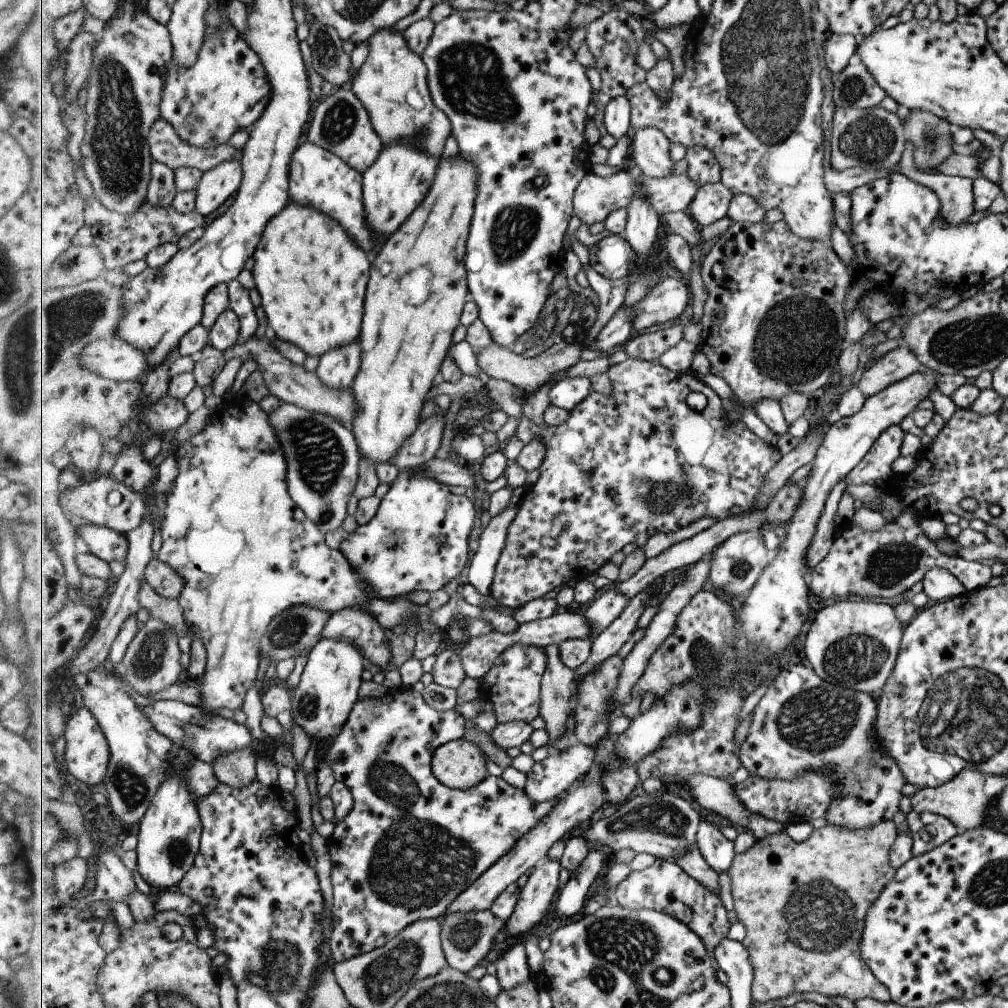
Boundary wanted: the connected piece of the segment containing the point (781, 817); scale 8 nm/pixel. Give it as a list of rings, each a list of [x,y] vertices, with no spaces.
[[[815,771],[807,772],[801,778],[795,778],[793,782],[789,782],[789,780],[767,780],[750,775],[747,780],[735,785],[735,792],[747,810],[763,814],[767,819],[782,822],[785,825],[808,821],[810,818],[813,820],[824,818],[831,802],[837,796],[831,775],[819,774]]]

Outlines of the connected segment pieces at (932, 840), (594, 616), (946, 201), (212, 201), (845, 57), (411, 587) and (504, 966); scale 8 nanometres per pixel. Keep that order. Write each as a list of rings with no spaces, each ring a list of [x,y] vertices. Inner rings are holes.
[[[910,811],[905,818],[911,836],[912,856],[919,856],[947,842],[959,832],[946,818],[933,812]]]
[[[614,585],[601,591],[584,613],[585,618],[589,620],[589,626],[593,626],[593,638],[596,639],[604,630],[607,630],[621,616],[629,603],[629,598],[617,592]]]
[[[903,130],[903,152],[900,156],[898,172],[909,177],[913,182],[925,185],[935,193],[939,208],[935,218],[941,218],[945,224],[953,226],[966,222],[974,212],[972,181],[965,177],[951,175],[925,174],[914,167],[913,144],[909,142],[909,132]]]
[[[238,160],[223,162],[221,166],[204,172],[196,190],[196,210],[203,216],[209,216],[215,210],[219,210],[231,198],[231,194],[238,192],[242,185],[241,176],[243,170],[241,161]]]
[[[832,33],[829,40],[825,42],[824,52],[822,53],[823,64],[834,74],[843,70],[849,62],[851,55],[856,52],[858,38],[851,34]]]
[[[402,470],[389,485],[383,496],[375,518],[369,524],[360,525],[353,534],[345,534],[339,550],[347,555],[347,560],[359,574],[360,582],[366,588],[373,588],[379,597],[403,599],[414,591],[427,591],[431,595],[459,577],[469,565],[475,548],[477,532],[473,528],[477,522],[477,508],[470,493],[455,495],[449,486],[429,478],[423,470]]]
[[[525,939],[509,940],[509,944],[510,949],[495,962],[502,990],[513,990],[525,982],[535,980],[528,963]]]

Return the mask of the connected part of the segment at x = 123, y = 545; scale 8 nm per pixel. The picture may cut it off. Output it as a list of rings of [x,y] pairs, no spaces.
[[[85,522],[78,525],[78,534],[86,551],[97,555],[105,562],[116,560],[125,564],[130,547],[125,535],[112,528]]]

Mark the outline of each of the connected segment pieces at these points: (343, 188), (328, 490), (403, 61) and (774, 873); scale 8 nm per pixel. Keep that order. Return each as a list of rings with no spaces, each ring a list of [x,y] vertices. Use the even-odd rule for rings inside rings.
[[[306,141],[295,151],[294,157],[290,164],[290,176],[291,176],[291,198],[295,202],[299,202],[301,206],[311,206],[315,210],[323,211],[323,214],[330,215],[331,218],[342,223],[342,226],[346,228],[355,238],[355,242],[362,247],[370,256],[373,256],[381,249],[383,245],[370,223],[367,222],[366,206],[363,202],[363,176],[364,173],[351,168],[349,164],[343,162],[339,155],[333,154],[330,150],[325,150],[322,146],[311,141]]]
[[[280,402],[277,409],[269,414],[271,426],[275,428],[275,434],[279,434],[279,442],[282,443],[283,452],[287,458],[287,484],[290,494],[303,512],[327,534],[327,532],[339,531],[345,524],[347,514],[347,502],[355,494],[360,478],[361,450],[354,431],[342,422],[319,412],[311,412],[299,408],[294,404]]]
[[[386,28],[375,33],[368,40],[370,52],[362,66],[357,70],[356,77],[350,84],[355,94],[362,99],[363,106],[370,110],[375,130],[383,139],[384,146],[407,144],[425,154],[440,158],[443,156],[445,142],[452,136],[451,120],[437,104],[430,91],[426,62],[420,54],[411,50],[406,35]],[[415,88],[423,100],[423,108],[415,110],[407,102],[407,94]]]
[[[882,820],[869,826],[869,828],[861,830],[845,830],[838,826],[826,824],[823,827],[811,830],[811,834],[803,842],[795,842],[787,831],[781,834],[773,835],[764,839],[759,839],[755,844],[745,852],[736,856],[733,866],[728,870],[728,876],[731,881],[731,890],[733,890],[734,910],[736,911],[739,921],[741,921],[747,929],[747,938],[743,940],[743,946],[747,948],[751,957],[751,964],[755,970],[755,978],[752,986],[752,995],[756,1004],[767,1004],[773,1000],[781,1000],[787,998],[791,994],[803,994],[803,992],[817,992],[821,996],[827,998],[847,998],[847,1000],[858,1000],[859,998],[872,998],[877,1002],[887,1004],[890,1001],[889,993],[885,987],[879,982],[871,971],[865,966],[861,957],[861,938],[865,912],[867,908],[872,906],[872,902],[879,896],[880,889],[887,885],[893,876],[895,869],[889,866],[888,854],[897,836],[895,825],[890,820]]]

